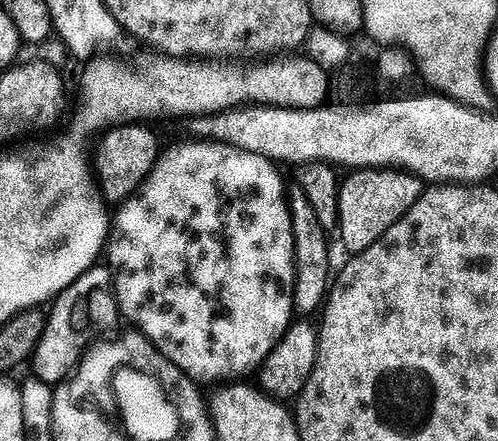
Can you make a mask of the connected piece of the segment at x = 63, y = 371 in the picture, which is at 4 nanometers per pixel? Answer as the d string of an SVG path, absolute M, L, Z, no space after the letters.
M103 264L92 266L69 289L54 299L51 308L41 344L37 344L35 349L33 374L54 388L67 381L72 371L78 367L85 351L96 341L95 334L103 334L121 322L110 269Z

